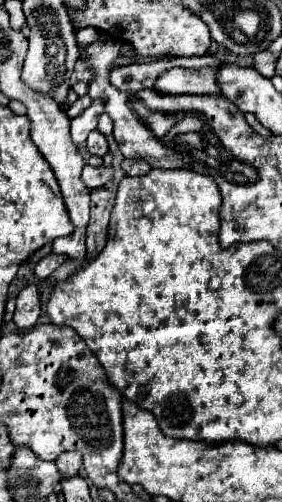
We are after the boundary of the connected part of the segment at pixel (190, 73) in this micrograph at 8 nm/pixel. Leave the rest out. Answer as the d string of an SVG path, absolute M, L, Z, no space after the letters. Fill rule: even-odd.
M219 68L167 70L165 74L161 74L161 78L157 78L155 90L163 92L163 94L213 94L213 96L221 96L221 90L217 86L217 72L219 72Z

